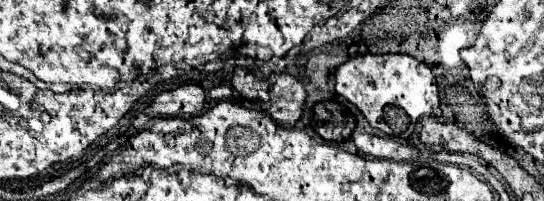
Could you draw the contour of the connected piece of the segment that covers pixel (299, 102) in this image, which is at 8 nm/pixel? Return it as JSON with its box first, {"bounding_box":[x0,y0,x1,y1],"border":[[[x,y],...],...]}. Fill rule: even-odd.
{"bounding_box":[269,74,307,124],"border":[[[271,74],[269,96],[271,96],[271,118],[281,124],[295,124],[305,106],[307,92],[299,80],[289,74]]]}

